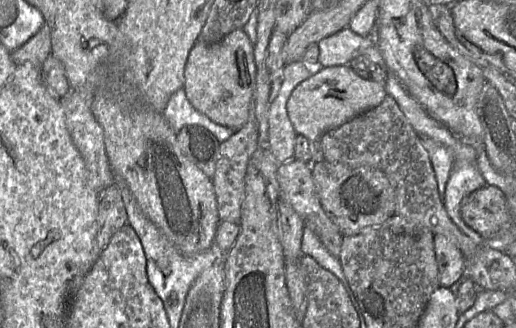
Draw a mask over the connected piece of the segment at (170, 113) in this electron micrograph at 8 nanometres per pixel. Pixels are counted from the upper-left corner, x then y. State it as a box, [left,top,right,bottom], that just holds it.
[163,88,234,143]

